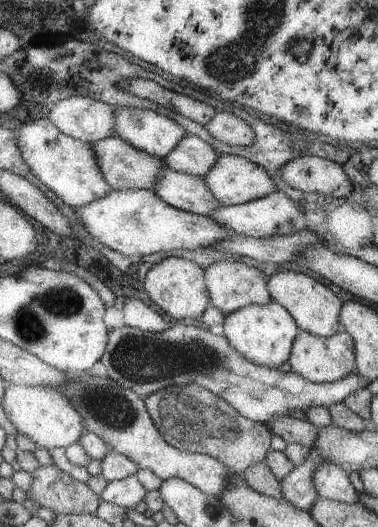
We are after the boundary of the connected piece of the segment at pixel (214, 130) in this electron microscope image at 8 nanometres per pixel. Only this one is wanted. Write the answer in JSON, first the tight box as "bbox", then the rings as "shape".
{"bbox":[206,112,255,147],"shape":[[[216,112],[206,127],[213,138],[229,146],[246,147],[255,140],[251,126],[229,112]]]}

